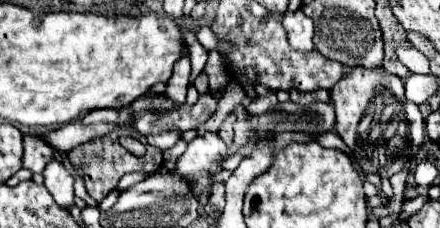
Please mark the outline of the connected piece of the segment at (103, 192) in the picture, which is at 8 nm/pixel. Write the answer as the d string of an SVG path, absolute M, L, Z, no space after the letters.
M111 131L109 135L103 135L103 137L93 137L91 141L83 143L81 147L75 147L73 151L69 151L69 161L73 165L79 165L83 167L85 171L85 187L87 187L87 193L97 199L97 201L103 201L109 191L113 191L119 183L119 179L127 173L133 173L133 171L145 171L145 173L155 173L155 169L161 167L163 163L163 157L161 157L161 149L157 147L151 147L145 139L143 139L145 147L147 147L147 153L143 157L135 157L131 155L127 149L123 149L119 145L119 135L117 131Z

